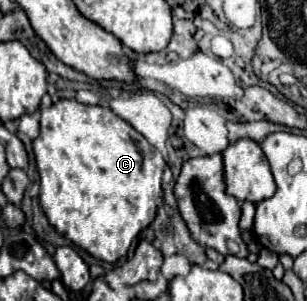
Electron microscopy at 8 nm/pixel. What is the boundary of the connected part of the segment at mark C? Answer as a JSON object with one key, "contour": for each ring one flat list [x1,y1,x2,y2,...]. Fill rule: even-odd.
{"contour":[[61,99,41,111,41,133,33,141,33,153,39,169,39,203,55,231,95,259,115,263,127,255,131,241,155,219,157,203,163,195,163,155,111,109,83,105,75,99]]}

